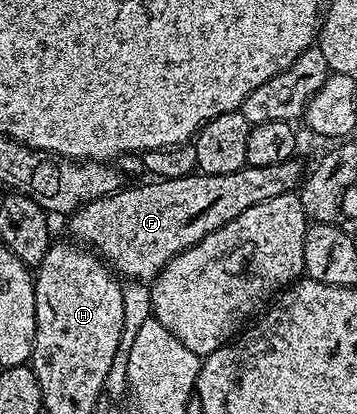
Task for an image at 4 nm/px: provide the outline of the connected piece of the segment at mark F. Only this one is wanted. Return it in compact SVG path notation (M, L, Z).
M301 159L276 162L276 166L247 166L232 174L191 174L171 180L151 179L139 188L123 186L117 192L69 213L70 232L79 245L93 250L119 277L150 282L162 267L208 234L252 206L280 194L294 192L304 176Z

